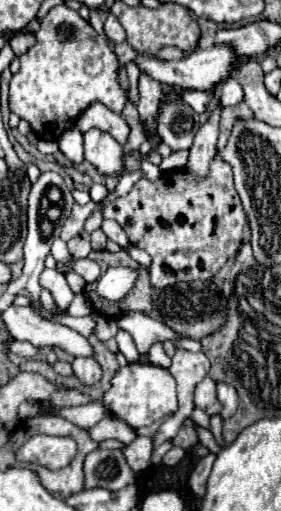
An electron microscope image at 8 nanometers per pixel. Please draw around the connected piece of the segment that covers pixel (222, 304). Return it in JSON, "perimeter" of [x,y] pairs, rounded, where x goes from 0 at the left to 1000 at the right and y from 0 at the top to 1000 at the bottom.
{"perimeter":[[[491,524],[491,548],[477,556],[477,564],[456,571],[456,579],[427,591],[384,591],[349,583],[342,575],[342,556],[313,556],[299,564],[306,583],[327,591],[327,603],[370,618],[413,618],[434,611],[463,611],[463,607],[498,607],[584,634],[598,634],[612,646],[626,646],[641,658],[655,661],[683,661],[683,665],[719,665],[726,658],[747,658],[754,650],[776,650],[790,642],[790,634],[811,622],[811,591],[790,575],[790,568],[769,556],[740,556],[740,552],[648,552],[626,556],[619,564],[541,564],[527,532],[512,524]]]}

